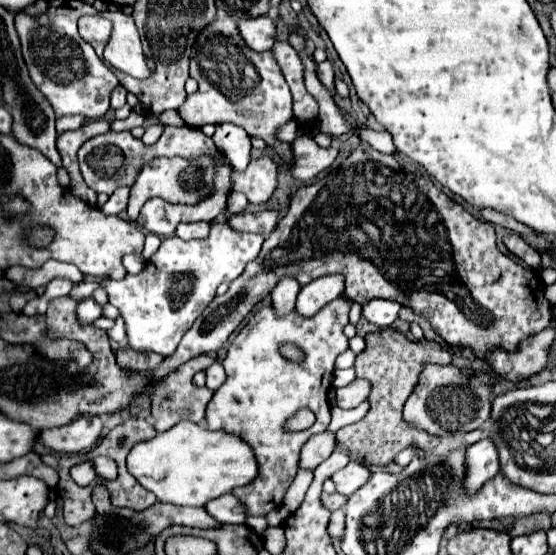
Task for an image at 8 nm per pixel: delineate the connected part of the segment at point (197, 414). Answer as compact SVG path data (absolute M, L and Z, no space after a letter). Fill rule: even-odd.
M203 354L196 359L190 359L188 363L184 363L182 367L178 367L178 371L170 373L154 391L152 395L152 415L154 415L154 427L156 431L166 431L170 427L174 427L178 421L194 421L200 423L204 419L204 411L208 401L212 399L212 391L208 387L194 387L192 385L192 377L198 371L204 371L206 367L210 367L217 357L215 354Z

